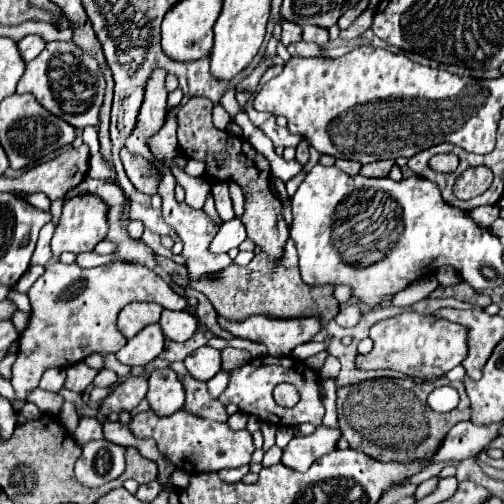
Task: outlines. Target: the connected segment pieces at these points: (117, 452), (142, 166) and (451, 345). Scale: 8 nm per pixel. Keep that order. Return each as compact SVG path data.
M94 440L82 446L76 462L76 478L84 486L102 486L124 472L124 448L108 440Z
M124 148L124 152L120 152L120 158L122 158L124 170L126 170L130 182L148 196L156 194L156 186L160 184L160 172L156 170L156 166L150 160L146 160L144 156L136 156L136 154L128 152L126 148Z
M402 312L398 316L376 322L370 328L370 338L374 340L374 348L366 356L356 356L356 366L360 370L388 368L428 382L442 378L448 370L458 366L468 352L468 332L464 326L418 312Z

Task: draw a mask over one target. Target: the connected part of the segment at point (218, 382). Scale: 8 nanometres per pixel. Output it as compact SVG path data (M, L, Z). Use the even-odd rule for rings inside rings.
M216 374L214 378L208 380L208 392L210 392L214 398L218 398L218 396L224 392L226 386L228 386L228 374Z

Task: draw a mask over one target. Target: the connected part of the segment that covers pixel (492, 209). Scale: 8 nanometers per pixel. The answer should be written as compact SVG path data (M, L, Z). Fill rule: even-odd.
M494 204L494 206L480 206L480 208L474 208L468 212L468 216L480 224L482 228L490 228L490 224L498 218L498 212L500 212L500 206Z

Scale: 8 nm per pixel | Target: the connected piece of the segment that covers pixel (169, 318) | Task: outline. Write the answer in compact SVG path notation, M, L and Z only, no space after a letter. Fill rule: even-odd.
M164 310L162 318L160 318L160 328L168 340L186 342L194 336L194 332L198 328L198 320L186 310L182 310L182 312Z

